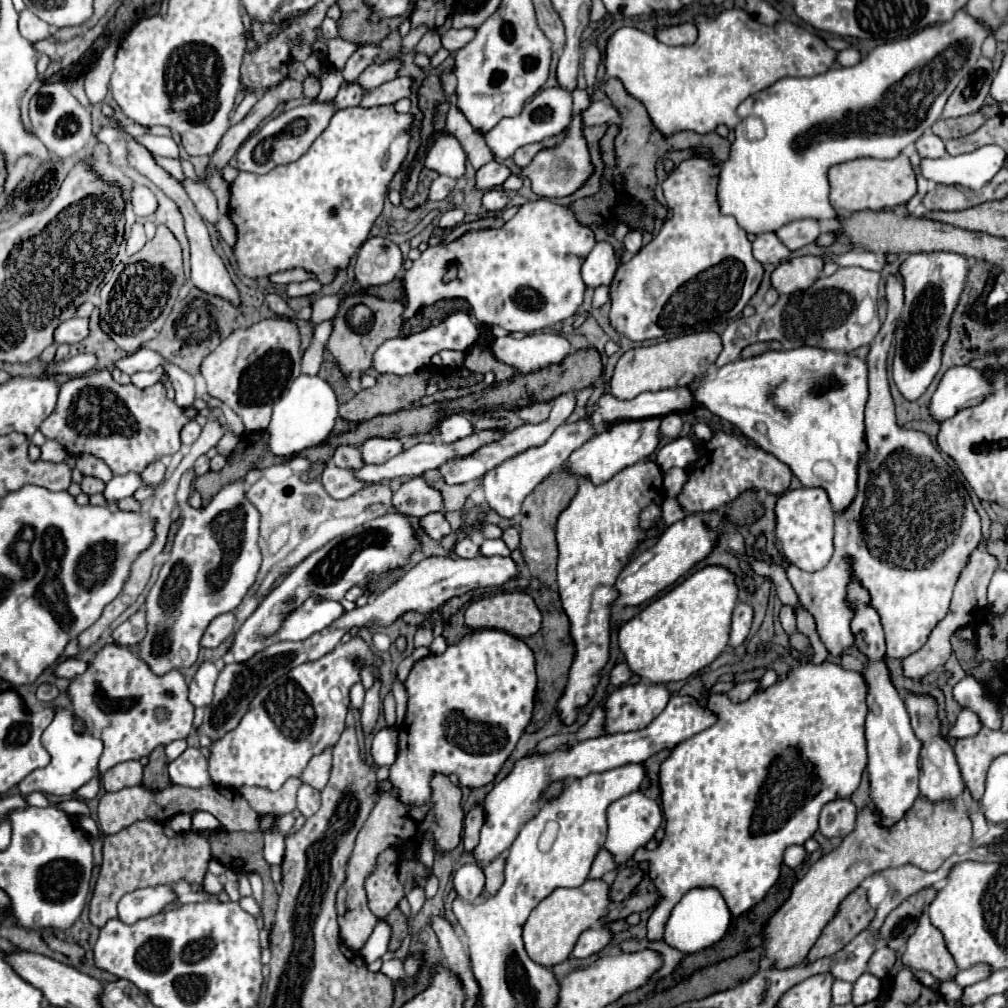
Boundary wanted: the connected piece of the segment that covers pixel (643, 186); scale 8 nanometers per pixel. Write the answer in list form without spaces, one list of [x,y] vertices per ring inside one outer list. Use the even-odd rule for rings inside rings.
[[[610,77],[610,79],[606,81],[606,85],[604,85],[604,91],[608,93],[608,97],[612,99],[614,107],[618,107],[618,111],[620,111],[620,115],[622,115],[622,119],[624,119],[624,123],[620,125],[620,133],[618,133],[618,137],[616,137],[616,157],[618,157],[618,167],[620,167],[620,171],[622,171],[624,177],[626,177],[626,191],[628,191],[634,199],[644,201],[644,203],[648,205],[648,209],[656,211],[658,217],[664,219],[664,217],[666,217],[666,209],[660,207],[660,205],[650,205],[652,187],[656,185],[656,175],[654,175],[656,161],[658,161],[666,151],[670,151],[670,149],[688,149],[688,147],[700,147],[700,145],[710,147],[712,153],[714,153],[714,157],[718,157],[720,161],[724,161],[724,159],[728,157],[728,147],[730,147],[730,143],[728,143],[728,139],[720,137],[720,135],[714,133],[714,131],[712,131],[712,133],[706,133],[706,135],[700,135],[700,133],[694,133],[694,131],[678,131],[678,133],[666,137],[666,135],[662,135],[662,133],[654,127],[654,123],[652,123],[652,119],[650,119],[646,107],[644,107],[638,99],[634,99],[634,97],[624,89],[624,85],[622,85],[620,79]]]

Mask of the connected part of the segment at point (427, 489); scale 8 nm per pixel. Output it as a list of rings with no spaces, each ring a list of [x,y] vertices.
[[[422,475],[402,483],[400,489],[394,493],[392,501],[398,511],[410,517],[418,517],[418,519],[436,511],[444,511],[442,493],[430,487]]]

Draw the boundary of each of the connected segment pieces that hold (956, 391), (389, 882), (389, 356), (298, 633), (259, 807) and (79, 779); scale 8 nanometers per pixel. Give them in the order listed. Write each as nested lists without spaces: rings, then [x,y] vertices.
[[[952,367],[944,373],[936,393],[930,401],[930,417],[938,423],[954,417],[958,411],[978,405],[990,395],[990,385],[980,371],[972,367]]]
[[[390,849],[384,851],[382,861],[378,863],[374,875],[366,879],[366,893],[368,893],[368,907],[378,907],[378,917],[384,919],[404,897],[404,887],[398,881],[398,851]]]
[[[462,311],[452,313],[450,317],[446,317],[440,325],[436,327],[428,327],[426,335],[414,333],[408,337],[394,337],[394,339],[386,339],[380,349],[374,353],[372,359],[372,369],[380,375],[384,373],[394,373],[394,375],[410,375],[422,367],[426,367],[432,359],[432,355],[436,355],[442,349],[454,349],[454,351],[466,351],[474,345],[474,339],[478,337],[474,323],[470,321],[470,317]]]
[[[312,595],[302,603],[302,607],[290,611],[282,627],[278,629],[276,637],[280,641],[302,641],[310,635],[326,629],[332,621],[336,621],[344,613],[344,607],[340,601],[324,599],[320,595]]]
[[[288,779],[278,791],[266,791],[260,787],[242,787],[240,793],[258,815],[280,817],[296,809],[296,791],[300,783],[302,783],[300,779]]]
[[[58,707],[54,721],[50,723],[50,727],[42,735],[42,745],[52,755],[52,761],[50,761],[48,767],[32,771],[28,777],[24,777],[18,783],[20,795],[26,797],[34,791],[40,791],[40,793],[62,797],[62,795],[72,795],[78,787],[82,787],[84,783],[88,783],[94,777],[100,779],[102,773],[98,771],[98,759],[100,759],[100,753],[102,753],[102,741],[88,735],[88,733],[82,733],[82,735],[74,733],[72,723],[74,723],[72,711]]]

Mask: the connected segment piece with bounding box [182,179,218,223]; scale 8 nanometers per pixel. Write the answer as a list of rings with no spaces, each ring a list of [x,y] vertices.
[[[186,179],[184,183],[186,193],[190,195],[192,203],[196,205],[196,211],[202,215],[202,219],[206,219],[208,223],[216,223],[218,221],[218,205],[216,205],[216,197],[208,187],[202,187],[198,181]]]

